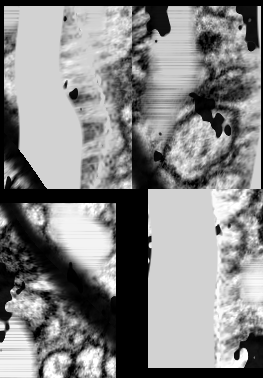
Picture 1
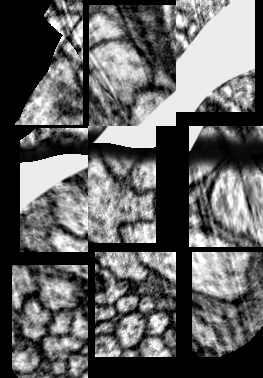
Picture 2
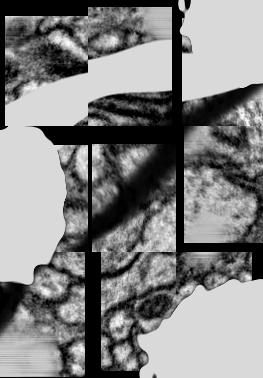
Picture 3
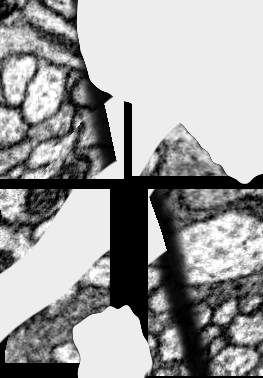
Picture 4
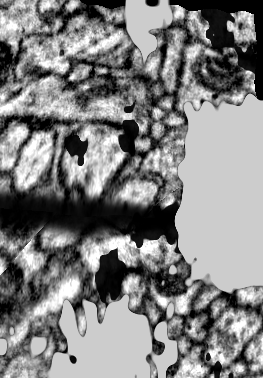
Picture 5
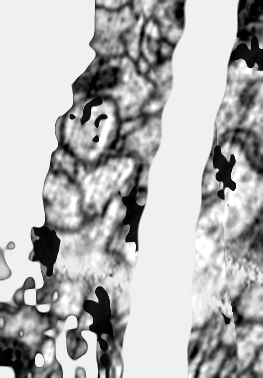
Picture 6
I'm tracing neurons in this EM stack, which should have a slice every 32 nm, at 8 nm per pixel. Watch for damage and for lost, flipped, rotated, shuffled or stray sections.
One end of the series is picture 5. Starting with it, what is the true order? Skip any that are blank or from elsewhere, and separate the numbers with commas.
5, 4, 3, 2, 6, 1

